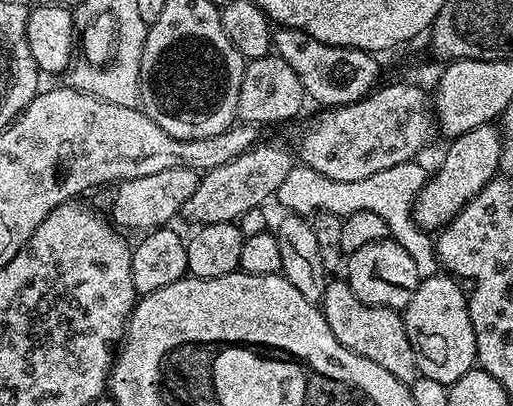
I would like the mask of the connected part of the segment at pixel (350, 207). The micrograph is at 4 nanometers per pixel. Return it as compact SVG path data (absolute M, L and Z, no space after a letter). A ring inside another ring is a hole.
M406 161L368 179L333 181L320 175L320 171L312 171L306 165L298 163L291 169L288 179L284 179L284 183L278 188L276 201L286 208L283 210L291 214L335 213L337 217L345 219L356 211L372 211L386 220L393 241L400 243L400 247L404 247L408 255L412 255L412 263L416 263L419 278L433 277L440 269L438 252L434 249L431 234L419 229L414 221L414 200L428 176L428 169L418 164Z

